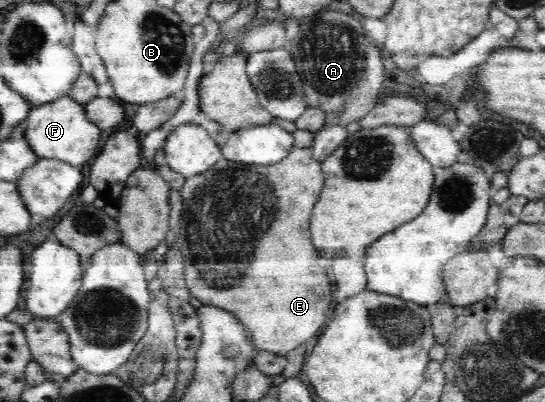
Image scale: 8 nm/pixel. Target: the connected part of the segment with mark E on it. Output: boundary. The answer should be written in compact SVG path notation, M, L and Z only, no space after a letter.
M294 145L284 159L272 165L261 166L235 162L222 157L203 174L186 178L184 187L181 189L184 218L182 219L183 226L178 235L177 246L185 259L185 280L190 294L200 300L202 305L220 307L234 314L248 328L250 338L252 338L254 348L257 351L272 352L284 356L295 347L306 343L310 337L314 337L322 329L322 325L326 323L326 313L330 309L332 289L330 289L330 281L328 281L326 273L320 271L318 265L316 265L318 255L316 255L314 245L310 243L310 233L308 233L312 207L318 201L318 195L322 191L324 182L324 172L322 172L321 163L318 160L314 160L313 146L303 148Z

